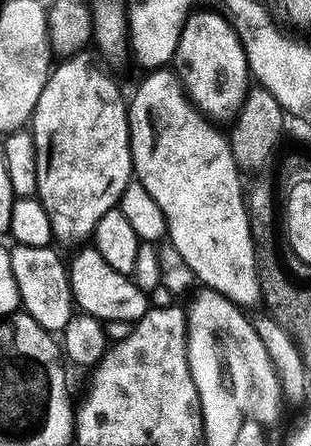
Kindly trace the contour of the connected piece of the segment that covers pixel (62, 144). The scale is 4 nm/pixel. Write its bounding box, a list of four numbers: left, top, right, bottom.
[29,51,133,242]

